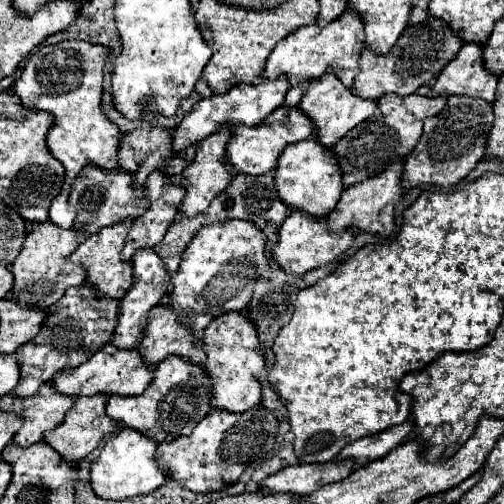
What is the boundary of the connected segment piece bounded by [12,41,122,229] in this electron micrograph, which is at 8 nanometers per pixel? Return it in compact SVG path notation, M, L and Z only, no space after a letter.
M62 41L56 45L44 45L28 55L22 75L16 79L12 91L18 95L26 109L48 111L54 117L54 125L48 129L46 143L64 169L64 185L60 195L52 201L50 221L62 229L70 229L74 223L74 209L68 205L68 193L74 177L86 165L96 165L100 169L116 169L116 155L120 145L120 131L102 115L100 97L104 81L104 63L108 59L108 49L102 45L92 45L86 41Z

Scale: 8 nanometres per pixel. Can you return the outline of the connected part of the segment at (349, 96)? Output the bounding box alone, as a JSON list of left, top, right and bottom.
[298,73,378,147]

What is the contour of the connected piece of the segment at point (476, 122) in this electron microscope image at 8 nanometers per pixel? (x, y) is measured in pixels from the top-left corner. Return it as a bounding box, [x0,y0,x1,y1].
[402,97,492,189]

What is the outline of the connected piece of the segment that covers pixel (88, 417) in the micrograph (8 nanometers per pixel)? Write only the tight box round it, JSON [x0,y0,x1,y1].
[42,395,120,465]

